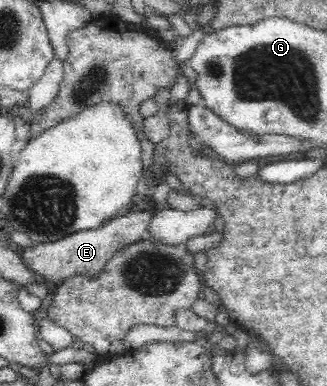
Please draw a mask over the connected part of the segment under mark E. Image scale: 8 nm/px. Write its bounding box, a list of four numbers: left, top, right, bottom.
[19,208,158,288]

